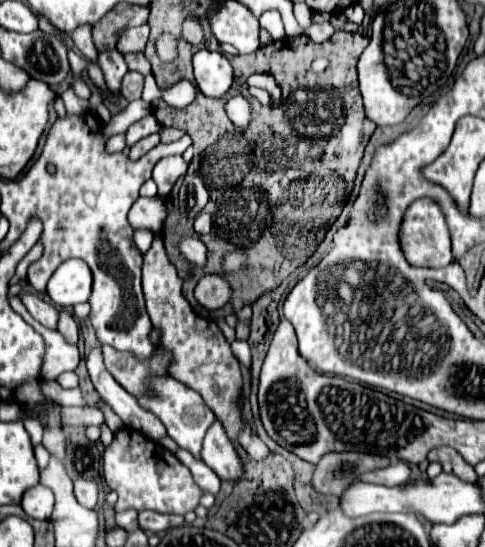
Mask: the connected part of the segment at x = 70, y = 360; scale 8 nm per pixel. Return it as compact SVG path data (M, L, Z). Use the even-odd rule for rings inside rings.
M16 307L16 313L22 315L22 319L32 325L46 341L46 355L44 355L44 379L56 379L64 371L74 371L78 365L78 347L68 343L60 331L48 329L42 323L38 323L26 307Z

